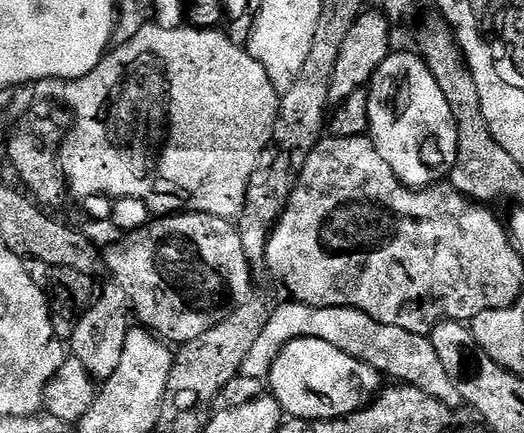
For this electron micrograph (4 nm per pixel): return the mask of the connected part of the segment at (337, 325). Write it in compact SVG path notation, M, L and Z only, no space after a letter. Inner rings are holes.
M299 302L275 305L272 317L266 322L266 330L254 342L250 354L240 367L243 375L267 381L268 371L276 355L290 342L298 338L318 338L322 342L330 342L330 346L338 346L346 354L374 366L381 377L393 376L393 381L409 384L415 388L425 388L434 398L438 398L449 406L461 403L460 395L450 382L450 374L438 362L438 354L434 354L434 346L428 336L410 334L410 330L402 330L402 326L386 326L372 316L359 312L356 308L319 308Z

